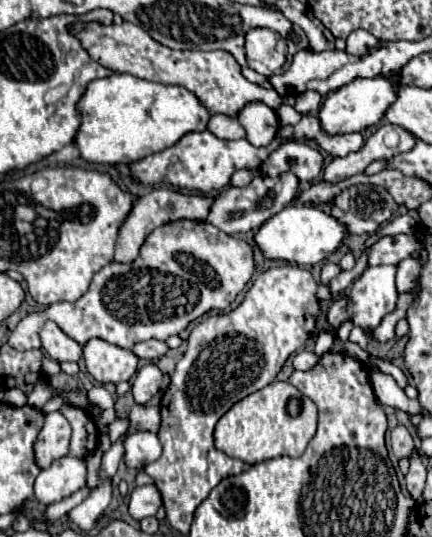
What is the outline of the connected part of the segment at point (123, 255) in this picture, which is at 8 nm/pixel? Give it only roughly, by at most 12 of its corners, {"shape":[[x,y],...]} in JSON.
{"shape":[[156,188],[122,224],[114,260],[136,260],[174,220],[206,220],[214,198]]}

